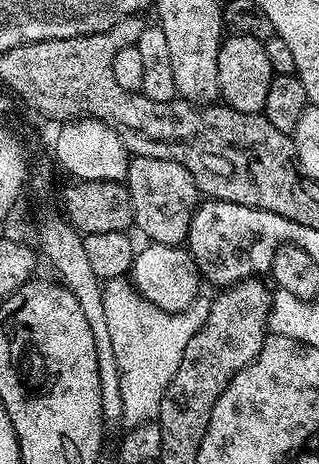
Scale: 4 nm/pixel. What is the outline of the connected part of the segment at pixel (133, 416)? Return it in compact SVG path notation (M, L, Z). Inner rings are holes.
M127 278L110 279L102 287L102 304L106 313L107 328L110 329L110 342L114 345L114 358L118 363L118 377L121 379L122 420L129 428L151 423L160 414L162 397L166 393L166 385L170 385L170 377L174 377L174 369L178 369L178 361L182 361L184 346L198 326L195 310L163 311L150 301L146 301L133 288Z

